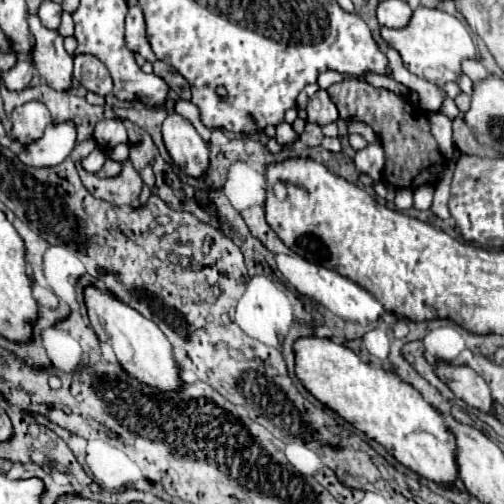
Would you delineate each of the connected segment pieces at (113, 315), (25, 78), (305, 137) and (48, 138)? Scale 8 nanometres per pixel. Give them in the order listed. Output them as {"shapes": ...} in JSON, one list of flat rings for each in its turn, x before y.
{"shapes":[[[87,285,83,289,83,297,85,297,85,307,87,307,87,315,89,315,93,331,97,333,101,341,113,347,117,361,129,375,157,389,179,389,183,381,179,377,179,369,173,359,171,343,151,319,145,319,131,305,123,303,115,295,109,295,97,289,95,285]],[[19,59,5,75,5,85,13,91,19,91,19,89,25,89,33,77,33,61,27,61,27,59]],[[307,123,305,125,305,131,301,133,301,143,307,145,307,147,315,147,315,145,321,145,323,141,323,133,321,133,321,127,315,125,315,123]],[[63,121,63,123,51,123,43,137,37,141,31,141,29,145,23,145,17,153,21,161,25,161,31,167,55,167,59,165,69,153,73,151,77,141,77,125,75,121]]]}

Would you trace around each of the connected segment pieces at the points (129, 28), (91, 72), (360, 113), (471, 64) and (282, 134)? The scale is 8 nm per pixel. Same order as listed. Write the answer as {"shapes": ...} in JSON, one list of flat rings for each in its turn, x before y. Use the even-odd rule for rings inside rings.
{"shapes":[[[129,7,129,13,125,19,125,41,129,50,143,55,151,63,155,61,155,53,151,51,151,45,146,36,146,25,141,7]],[[77,55,73,77,87,89,97,95,107,95,113,91,113,81,107,67,95,55]],[[359,77,343,79,341,83,331,85,327,91,337,105,341,119,345,121,359,119,371,125,373,131,377,133,387,159,385,171,383,171,387,185,395,189,401,189,401,187,415,189,425,183,435,183,435,179,443,171,445,159,439,157,437,141,429,133,429,121,425,113,419,113,417,107,411,105,405,97,387,89,377,89]],[[466,59,461,64,461,70,469,78,475,81,482,81,489,75,489,72,478,61]],[[283,121,283,123,277,125,277,137,275,137,275,139,277,139,279,143,289,143,289,141,293,141,293,139,297,139,297,137,299,137,299,135,293,133,293,127,291,127,289,123]]]}

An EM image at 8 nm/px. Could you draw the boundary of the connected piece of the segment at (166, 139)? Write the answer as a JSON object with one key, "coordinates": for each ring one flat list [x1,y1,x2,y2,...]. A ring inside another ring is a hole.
{"coordinates":[[169,113,163,121,163,143,171,159,191,177,201,177,207,171,207,143,195,127,177,113]]}

